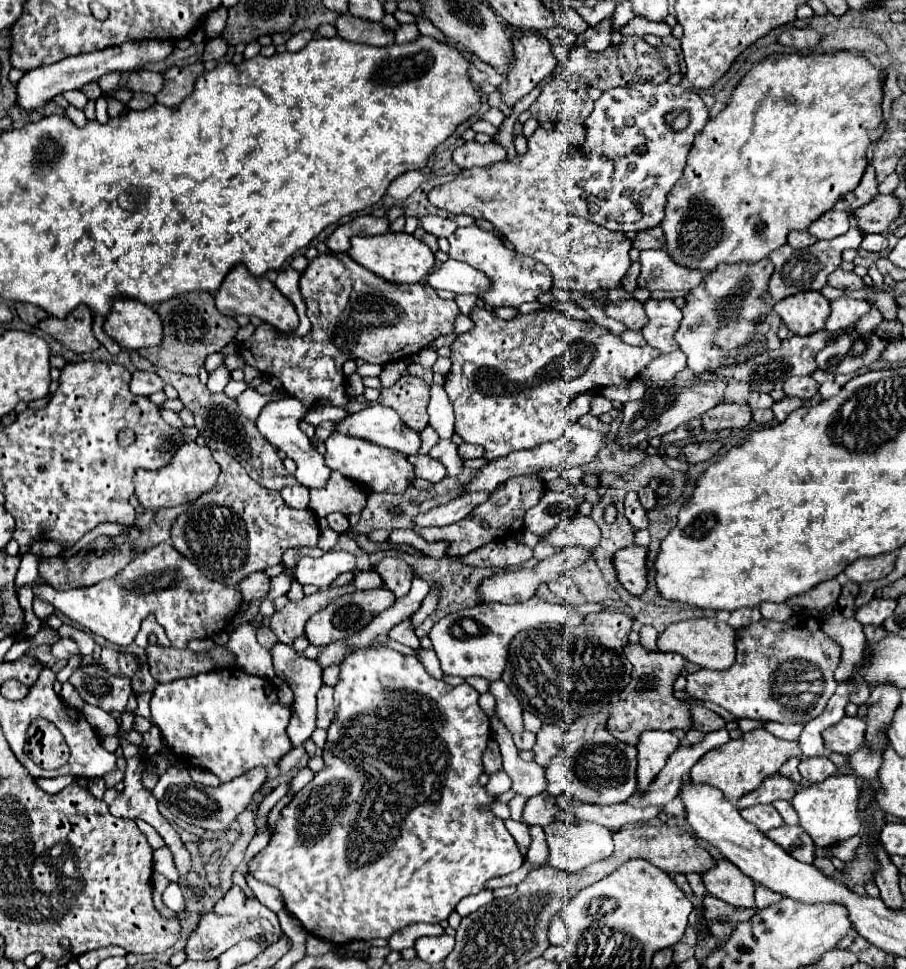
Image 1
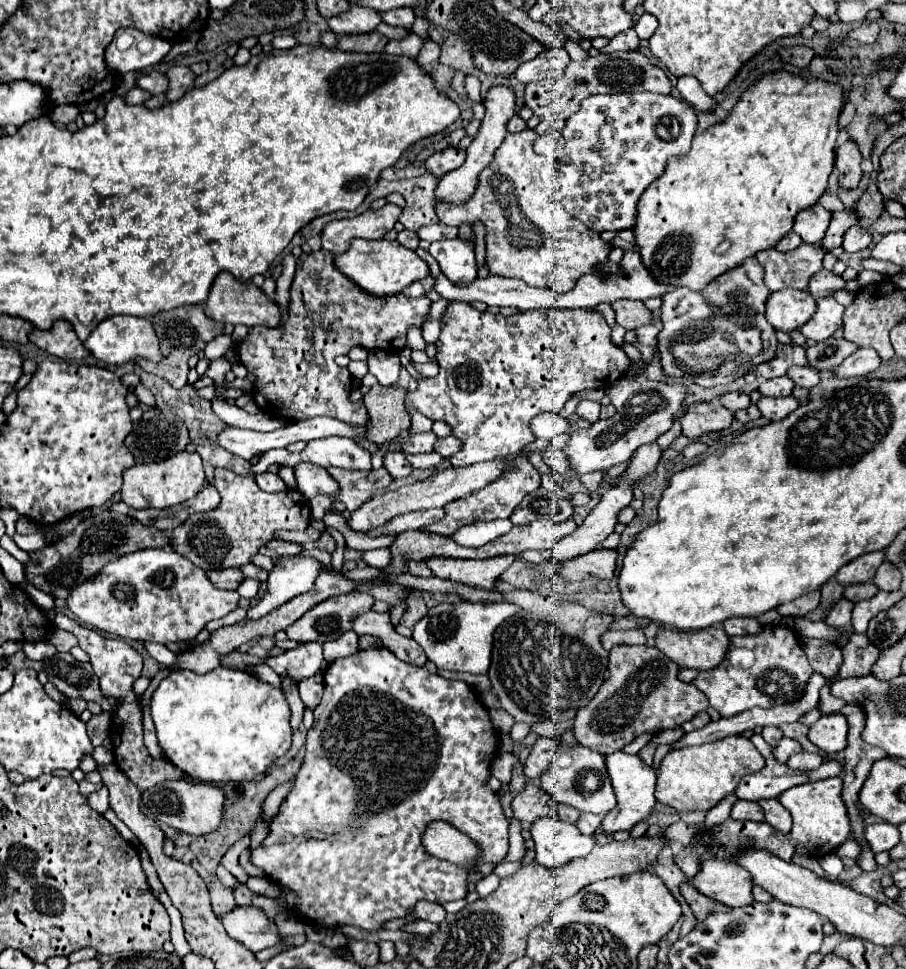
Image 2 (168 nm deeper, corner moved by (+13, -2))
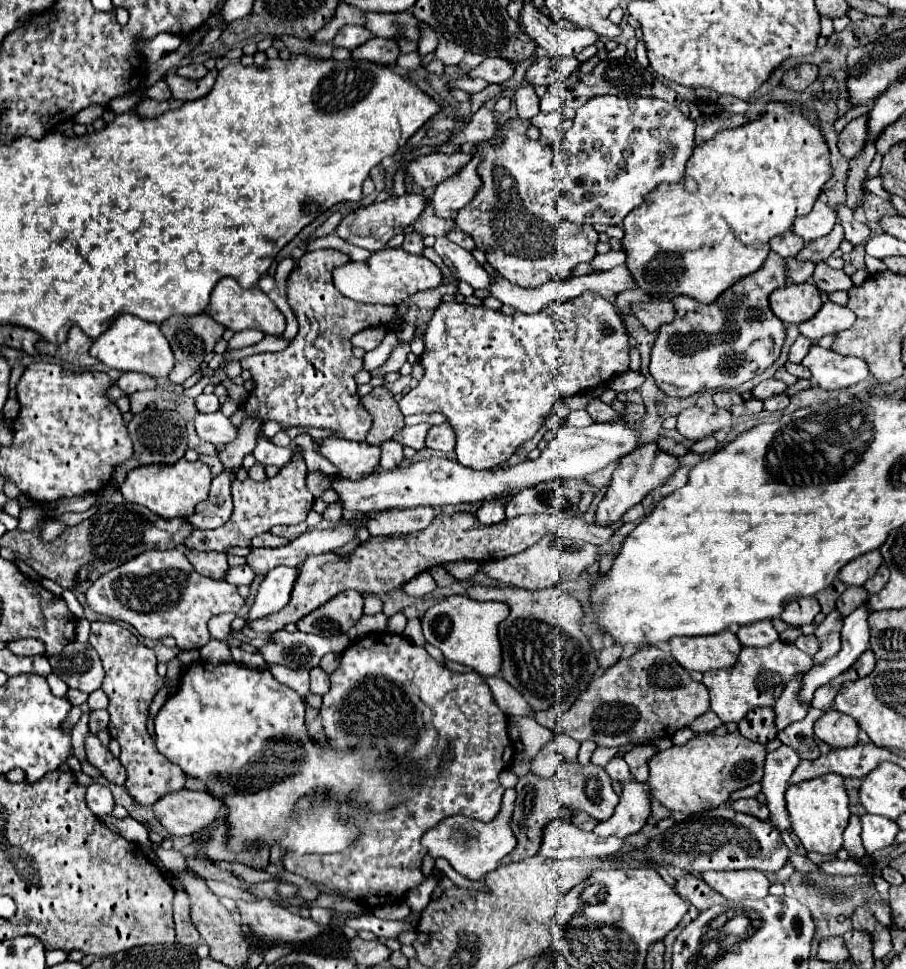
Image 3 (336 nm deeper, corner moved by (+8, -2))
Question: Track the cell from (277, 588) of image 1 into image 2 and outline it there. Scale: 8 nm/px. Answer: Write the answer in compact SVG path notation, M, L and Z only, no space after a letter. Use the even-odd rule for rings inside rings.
M244 578L244 582L240 584L238 592L240 592L242 598L254 598L256 592L258 592L258 588L260 588L260 582L258 582L258 580L254 580L254 578Z

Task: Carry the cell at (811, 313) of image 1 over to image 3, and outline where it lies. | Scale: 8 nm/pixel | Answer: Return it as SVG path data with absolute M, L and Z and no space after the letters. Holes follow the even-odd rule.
M795 284L775 290L769 296L773 314L785 324L801 324L811 320L823 306L821 292L813 284Z

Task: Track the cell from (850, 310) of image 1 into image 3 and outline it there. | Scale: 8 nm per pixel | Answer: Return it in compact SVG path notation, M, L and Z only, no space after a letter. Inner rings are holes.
M827 300L811 320L799 324L799 332L811 342L817 342L821 336L837 334L845 328L851 328L853 322L855 322L855 314L847 306L839 306Z

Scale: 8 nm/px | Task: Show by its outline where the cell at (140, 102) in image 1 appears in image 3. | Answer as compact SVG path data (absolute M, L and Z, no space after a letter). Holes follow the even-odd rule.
M159 80L159 82L157 82L157 84L153 84L151 88L147 88L145 96L147 96L147 98L151 98L151 100L169 100L169 98L171 98L169 88L165 86L165 82L163 82L163 80Z

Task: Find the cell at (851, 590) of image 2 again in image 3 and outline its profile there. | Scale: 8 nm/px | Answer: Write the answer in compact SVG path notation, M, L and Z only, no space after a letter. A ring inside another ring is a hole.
M847 586L847 590L837 600L837 610L843 616L847 616L853 610L857 610L859 606L863 606L867 600L869 600L869 594L863 590L863 586Z

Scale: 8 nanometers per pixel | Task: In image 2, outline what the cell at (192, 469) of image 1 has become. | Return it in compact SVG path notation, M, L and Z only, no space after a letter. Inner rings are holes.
M178 452L176 456L154 462L154 464L134 464L132 468L124 470L124 484L122 484L122 502L126 502L130 508L142 510L142 508L170 508L174 504L180 504L200 492L204 484L204 468L202 458L198 452Z

